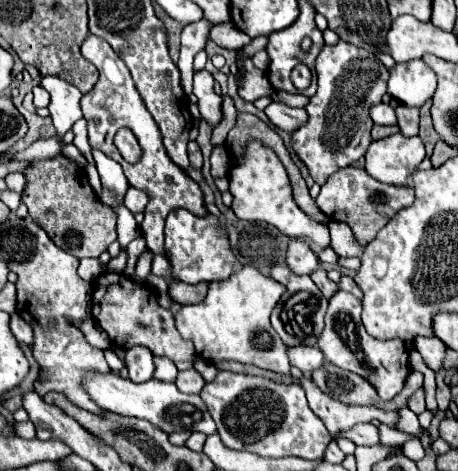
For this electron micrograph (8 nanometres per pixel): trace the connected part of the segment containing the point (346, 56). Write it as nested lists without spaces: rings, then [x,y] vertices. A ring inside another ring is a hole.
[[[342,40],[336,46],[322,48],[316,60],[316,72],[318,90],[306,106],[308,124],[292,134],[292,146],[308,166],[312,178],[318,184],[324,184],[332,172],[350,166],[366,154],[372,142],[370,130],[374,124],[370,108],[382,102],[390,72],[376,54]]]

